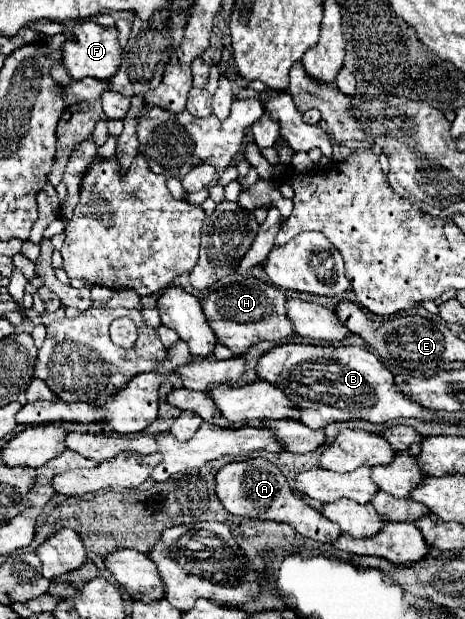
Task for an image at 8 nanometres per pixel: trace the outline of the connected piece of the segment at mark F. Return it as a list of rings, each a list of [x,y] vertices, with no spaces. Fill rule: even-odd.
[[[93,19],[77,23],[71,29],[67,41],[63,43],[63,65],[69,69],[69,73],[75,81],[81,81],[85,77],[95,77],[95,79],[113,77],[119,69],[121,55],[123,55],[123,51],[121,51],[121,43],[119,43],[119,29],[101,27]]]

